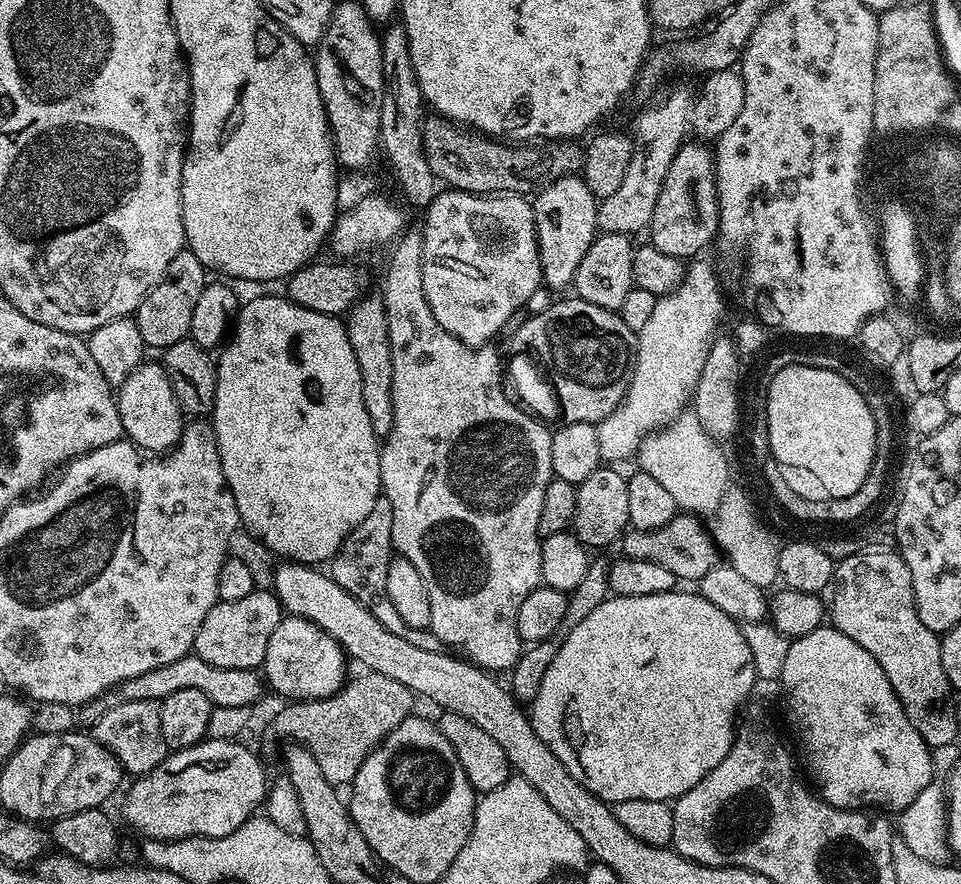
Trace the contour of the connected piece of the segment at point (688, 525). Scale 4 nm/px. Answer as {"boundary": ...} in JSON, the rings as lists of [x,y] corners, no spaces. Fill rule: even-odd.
{"boundary":[[[678,514],[666,526],[649,532],[629,531],[623,537],[623,555],[632,560],[642,562],[655,562],[658,566],[670,570],[670,574],[676,576],[677,581],[692,580],[699,582],[708,570],[718,564],[718,547],[712,539],[711,531],[705,526],[705,521],[699,516],[691,514]]]}

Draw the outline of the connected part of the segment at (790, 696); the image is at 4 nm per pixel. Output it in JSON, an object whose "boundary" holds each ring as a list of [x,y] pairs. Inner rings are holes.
{"boundary":[[[822,626],[802,638],[792,640],[786,650],[786,662],[782,666],[778,684],[779,687],[784,687],[784,696],[788,699],[788,716],[792,719],[792,728],[796,731],[796,740],[800,743],[801,754],[804,755],[804,764],[808,767],[809,774],[812,775],[811,783],[818,795],[830,806],[853,810],[887,810],[889,813],[899,814],[906,806],[910,806],[910,802],[914,802],[914,798],[918,798],[918,794],[922,794],[922,790],[926,790],[928,784],[933,783],[933,753],[922,738],[922,734],[918,734],[918,730],[914,730],[894,686],[890,686],[890,678],[886,678],[886,670],[882,670],[882,666],[878,666],[874,654],[862,650],[862,646],[858,646],[858,642],[846,638],[846,634],[842,634],[837,628]]]}

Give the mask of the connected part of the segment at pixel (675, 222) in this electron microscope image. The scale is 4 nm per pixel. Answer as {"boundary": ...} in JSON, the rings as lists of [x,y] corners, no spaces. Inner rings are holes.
{"boundary":[[[686,142],[678,154],[670,162],[670,170],[666,174],[666,182],[662,182],[662,190],[658,194],[658,202],[654,202],[654,214],[650,225],[650,243],[662,254],[670,254],[683,260],[697,257],[719,233],[720,204],[717,202],[717,186],[715,157],[713,151],[700,142]]]}

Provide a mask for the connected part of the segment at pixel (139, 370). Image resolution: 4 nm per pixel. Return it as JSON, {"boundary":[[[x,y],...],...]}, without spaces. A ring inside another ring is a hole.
{"boundary":[[[142,362],[118,386],[115,393],[120,421],[124,427],[124,436],[137,449],[148,454],[164,454],[175,448],[184,433],[185,413],[180,411],[180,403],[170,386],[170,378],[164,373],[163,363],[148,364]]]}

